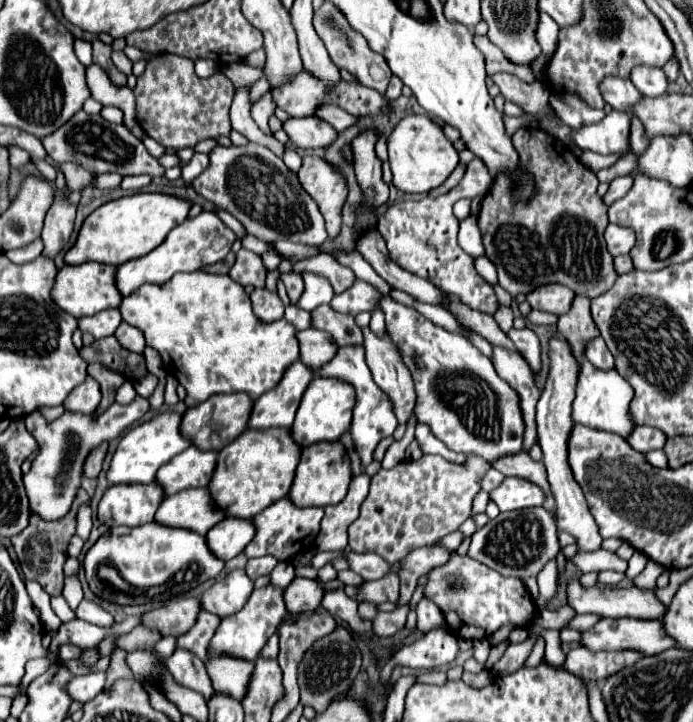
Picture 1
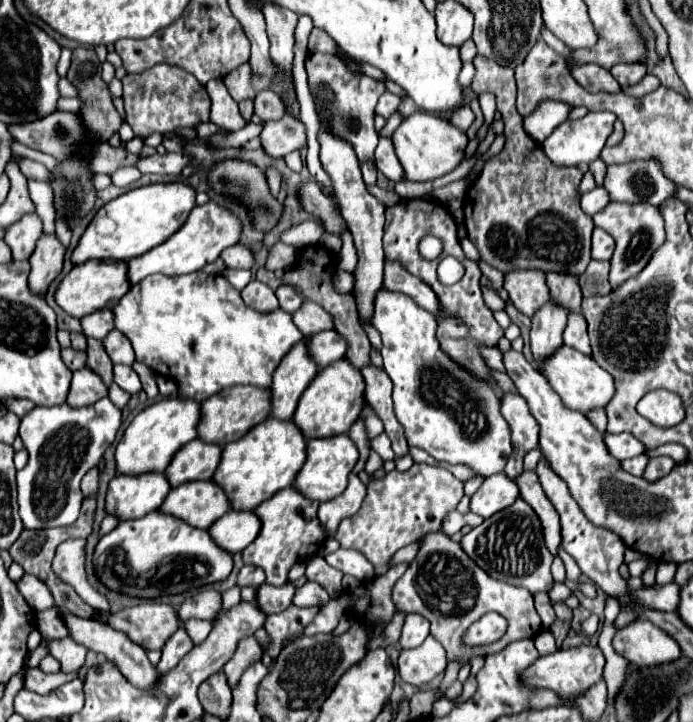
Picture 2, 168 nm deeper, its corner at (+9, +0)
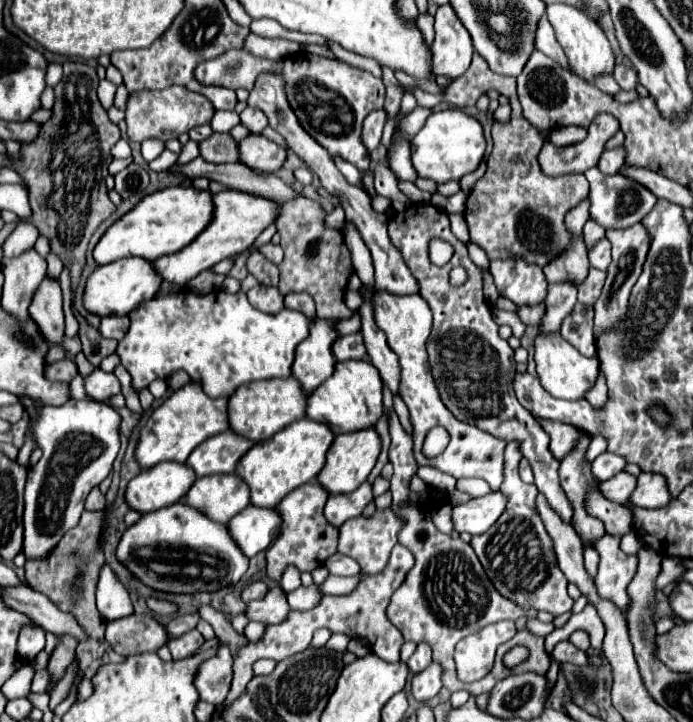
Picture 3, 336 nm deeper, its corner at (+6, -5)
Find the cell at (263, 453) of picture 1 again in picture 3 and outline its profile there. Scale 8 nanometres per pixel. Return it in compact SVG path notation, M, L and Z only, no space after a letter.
M299 419L283 427L275 437L255 443L239 461L235 475L241 475L251 491L251 505L273 509L295 487L305 485L317 477L325 463L325 453L333 441L333 433L327 425L317 421Z

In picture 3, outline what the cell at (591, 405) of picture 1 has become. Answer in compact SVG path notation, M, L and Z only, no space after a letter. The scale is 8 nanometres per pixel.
M555 333L555 335L537 335L537 339L535 339L535 363L537 363L537 375L541 379L541 385L551 395L555 395L559 399L567 399L567 401L581 401L581 399L585 399L587 391L595 385L595 377L599 377L599 361L595 357L583 357L559 333Z

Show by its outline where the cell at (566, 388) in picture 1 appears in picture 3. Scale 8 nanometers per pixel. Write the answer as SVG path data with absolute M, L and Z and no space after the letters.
M559 283L549 285L547 299L545 299L545 315L539 325L539 333L551 335L559 331L563 319L571 313L577 303L577 287L573 283Z

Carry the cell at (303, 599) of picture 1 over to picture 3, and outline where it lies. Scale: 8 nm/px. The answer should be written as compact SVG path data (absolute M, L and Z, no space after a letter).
M281 587L269 589L269 593L263 599L247 603L245 613L247 613L249 621L261 621L267 625L283 623L287 619L287 613L289 613L285 591Z

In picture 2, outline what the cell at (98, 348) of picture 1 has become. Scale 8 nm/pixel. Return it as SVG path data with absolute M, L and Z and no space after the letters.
M64 348L62 352L62 360L64 360L64 364L74 372L74 370L80 370L80 368L84 368L84 362L86 362L86 356L84 356L84 352L78 352L78 350L72 350L72 348Z

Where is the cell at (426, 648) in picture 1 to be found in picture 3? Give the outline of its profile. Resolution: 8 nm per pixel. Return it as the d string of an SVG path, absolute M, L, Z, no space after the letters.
M431 661L431 665L427 669L423 669L423 673L413 675L411 695L421 703L433 699L443 687L441 677L443 677L443 667L437 661Z

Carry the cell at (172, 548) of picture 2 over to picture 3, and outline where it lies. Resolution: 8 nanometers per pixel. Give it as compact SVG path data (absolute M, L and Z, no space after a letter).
M179 503L147 513L131 525L123 533L115 557L143 585L163 593L217 591L235 585L249 565L249 559L239 551L225 525L213 523L193 507Z

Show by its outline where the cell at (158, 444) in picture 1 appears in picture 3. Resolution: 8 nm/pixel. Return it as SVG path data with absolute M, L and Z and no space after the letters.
M187 383L183 389L171 393L141 427L139 443L135 447L135 461L141 469L151 469L159 463L183 463L189 453L205 439L227 431L227 399L211 399L203 393L199 383Z

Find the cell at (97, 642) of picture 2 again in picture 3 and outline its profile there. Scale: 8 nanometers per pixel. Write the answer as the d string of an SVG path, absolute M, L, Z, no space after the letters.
M27 585L3 587L3 601L11 605L11 609L25 613L29 619L39 623L45 631L51 631L55 635L75 637L79 643L89 639L87 633L83 633L83 627L77 623L77 619L71 613L61 611L47 595L33 591Z

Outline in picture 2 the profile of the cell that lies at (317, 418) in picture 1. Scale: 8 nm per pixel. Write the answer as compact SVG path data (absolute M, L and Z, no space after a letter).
M346 358L332 362L324 366L318 376L310 382L310 388L304 390L292 420L308 440L346 434L364 410L364 388L364 378L356 366L352 366Z

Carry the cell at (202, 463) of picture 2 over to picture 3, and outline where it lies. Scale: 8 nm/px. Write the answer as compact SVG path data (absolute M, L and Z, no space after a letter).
M225 431L203 441L203 445L199 445L195 453L191 453L185 465L191 467L197 477L219 475L219 473L227 475L235 471L235 463L251 445L253 441Z

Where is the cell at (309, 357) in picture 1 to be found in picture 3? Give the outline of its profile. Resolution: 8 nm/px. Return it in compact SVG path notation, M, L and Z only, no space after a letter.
M353 333L353 335L339 337L339 339L333 343L333 357L335 357L337 361L365 359L365 357L367 357L367 351L365 351L361 333Z

